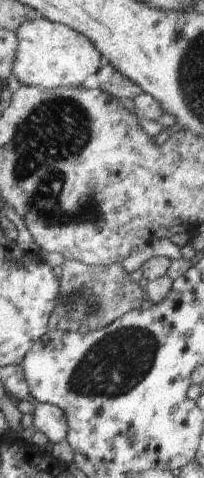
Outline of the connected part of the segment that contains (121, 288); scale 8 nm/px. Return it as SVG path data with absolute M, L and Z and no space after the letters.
M66 259L58 279L59 294L55 310L50 314L48 329L87 334L114 323L119 317L139 310L146 297L140 285L133 283L123 265L91 266Z

